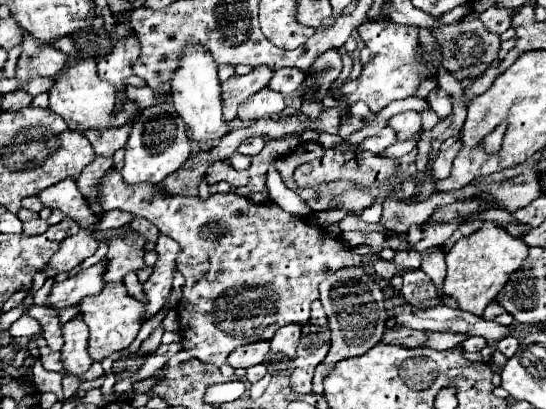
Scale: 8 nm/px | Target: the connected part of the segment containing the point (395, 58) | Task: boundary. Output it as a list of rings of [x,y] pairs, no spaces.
[[[390,20],[364,22],[358,28],[362,40],[370,48],[370,60],[364,64],[358,78],[358,88],[350,94],[350,100],[364,100],[372,112],[380,112],[394,100],[404,100],[414,96],[418,84],[426,78],[426,64],[418,60],[418,28],[402,26]]]

